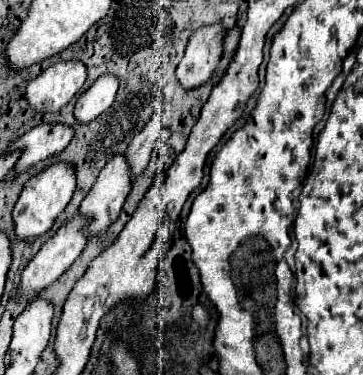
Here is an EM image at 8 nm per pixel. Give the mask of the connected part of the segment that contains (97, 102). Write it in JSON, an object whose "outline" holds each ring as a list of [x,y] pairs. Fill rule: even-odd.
{"outline":[[[103,74],[103,78],[97,78],[97,82],[93,82],[93,86],[79,96],[75,104],[75,118],[79,122],[95,120],[113,104],[117,88],[119,80],[115,74]]]}

